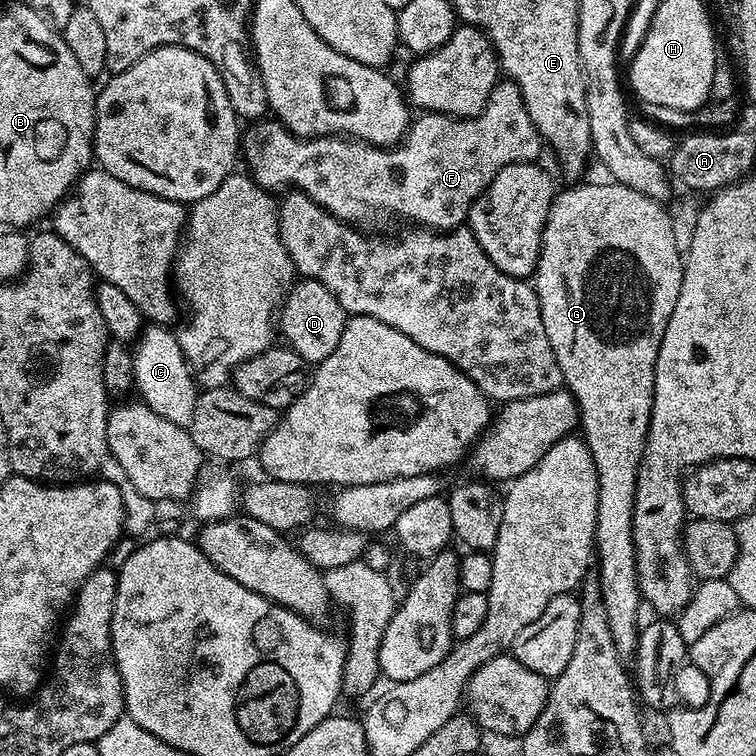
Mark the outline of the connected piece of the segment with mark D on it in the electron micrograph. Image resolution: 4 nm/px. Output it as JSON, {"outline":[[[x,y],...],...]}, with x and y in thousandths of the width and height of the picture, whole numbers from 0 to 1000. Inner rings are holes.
{"outline":[[[397,368],[380,382],[381,393],[374,393],[373,406],[368,413],[368,434],[376,438],[380,459],[388,460],[398,476],[422,479],[439,467],[452,447],[458,414],[455,406],[442,394],[426,373],[411,368]],[[376,407],[376,409],[374,409]],[[413,476],[413,478],[411,478]]]}

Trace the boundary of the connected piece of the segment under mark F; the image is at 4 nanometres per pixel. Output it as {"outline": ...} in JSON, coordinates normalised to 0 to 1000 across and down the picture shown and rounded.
{"outline":[[[667,103],[646,126],[639,146],[630,153],[604,156],[586,148],[561,148],[544,160],[534,184],[522,193],[500,196],[484,185],[452,180],[410,180],[398,183],[377,169],[364,156],[335,163],[320,180],[320,212],[328,216],[327,226],[351,251],[385,246],[403,254],[415,267],[433,276],[450,291],[467,299],[508,296],[519,284],[545,291],[546,298],[579,307],[595,307],[618,292],[624,269],[648,246],[648,241],[669,220],[697,217],[710,210],[717,187],[690,132],[685,114]]]}

